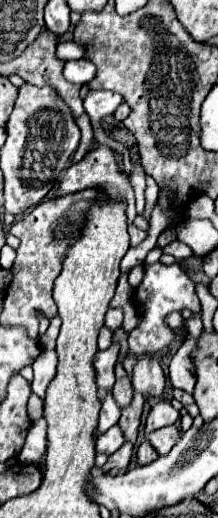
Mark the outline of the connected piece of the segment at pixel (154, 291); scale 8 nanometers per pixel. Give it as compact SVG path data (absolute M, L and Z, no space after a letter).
M160 261L152 263L152 265L144 265L144 279L134 291L134 305L136 305L136 311L138 311L138 325L128 335L130 353L134 357L154 355L160 349L170 347L174 343L176 333L166 323L166 317L172 311L184 311L184 309L188 309L192 313L202 311L202 303L200 303L200 299L194 291L194 283L186 275L186 271L182 271L182 267L178 263L164 265Z

